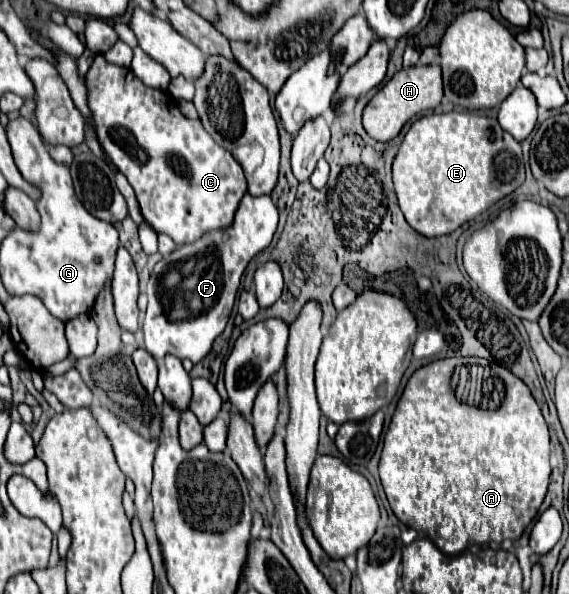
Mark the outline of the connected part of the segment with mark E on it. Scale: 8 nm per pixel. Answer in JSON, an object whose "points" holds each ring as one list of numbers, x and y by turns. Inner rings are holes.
{"points":[[473,112,429,114,411,124,393,162,399,206,419,234,451,234,525,182,521,144,495,118]]}

